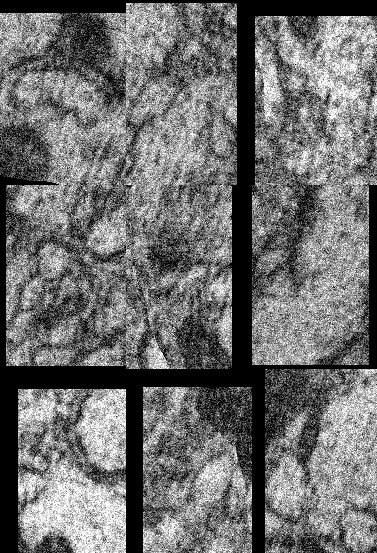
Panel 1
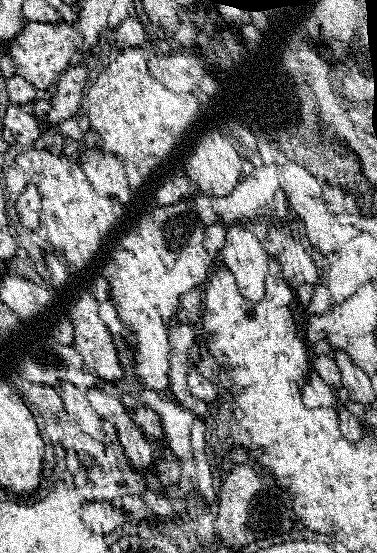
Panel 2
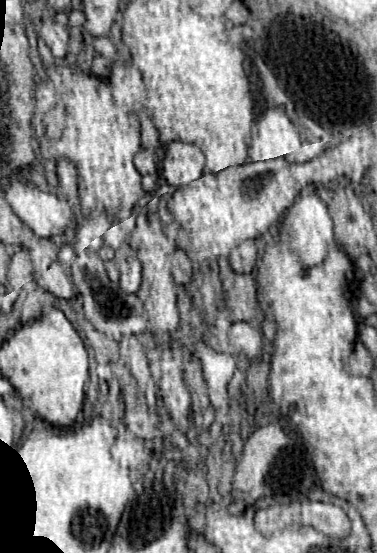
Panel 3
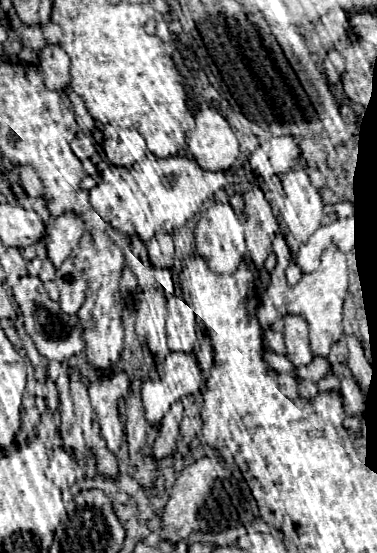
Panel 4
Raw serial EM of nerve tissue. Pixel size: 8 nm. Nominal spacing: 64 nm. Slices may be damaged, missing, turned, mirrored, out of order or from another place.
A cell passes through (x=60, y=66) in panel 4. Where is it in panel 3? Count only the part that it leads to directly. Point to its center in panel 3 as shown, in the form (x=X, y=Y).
(x=129, y=92)

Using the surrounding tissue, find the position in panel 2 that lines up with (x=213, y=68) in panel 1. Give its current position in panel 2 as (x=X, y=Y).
(x=41, y=143)

